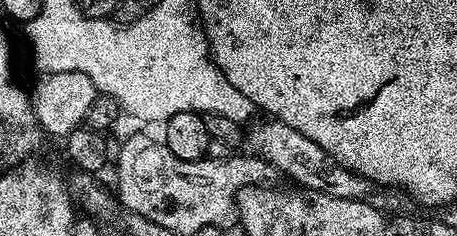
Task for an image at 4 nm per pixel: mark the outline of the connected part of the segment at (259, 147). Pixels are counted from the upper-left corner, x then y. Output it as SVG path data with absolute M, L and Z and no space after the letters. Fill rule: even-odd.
M277 119L255 120L248 129L248 149L256 157L262 157L273 167L275 174L287 177L287 182L295 186L311 189L324 195L336 195L336 199L356 199L357 201L369 200L372 207L383 211L398 211L404 202L404 197L397 189L389 187L374 187L366 177L353 173L348 167L336 163L320 143L312 143L308 135L300 135L296 127L288 127L288 123ZM254 125L254 126L253 126ZM370 189L372 190L370 193ZM370 193L370 194L369 194Z

